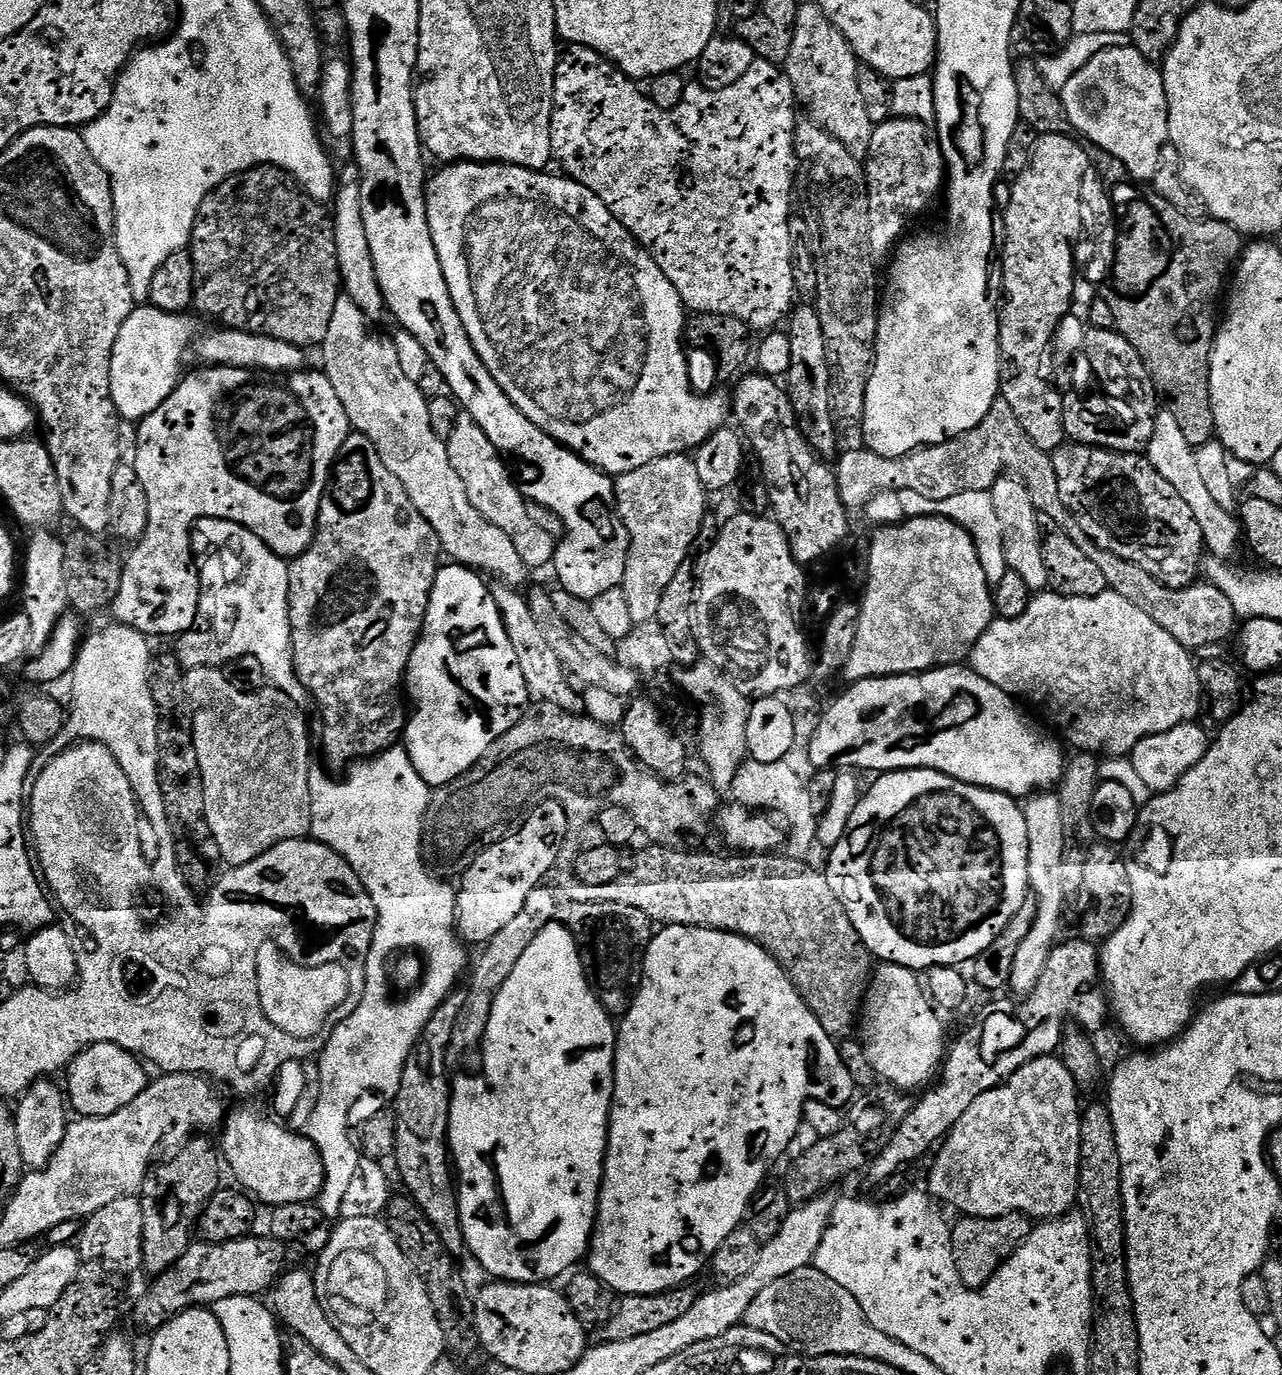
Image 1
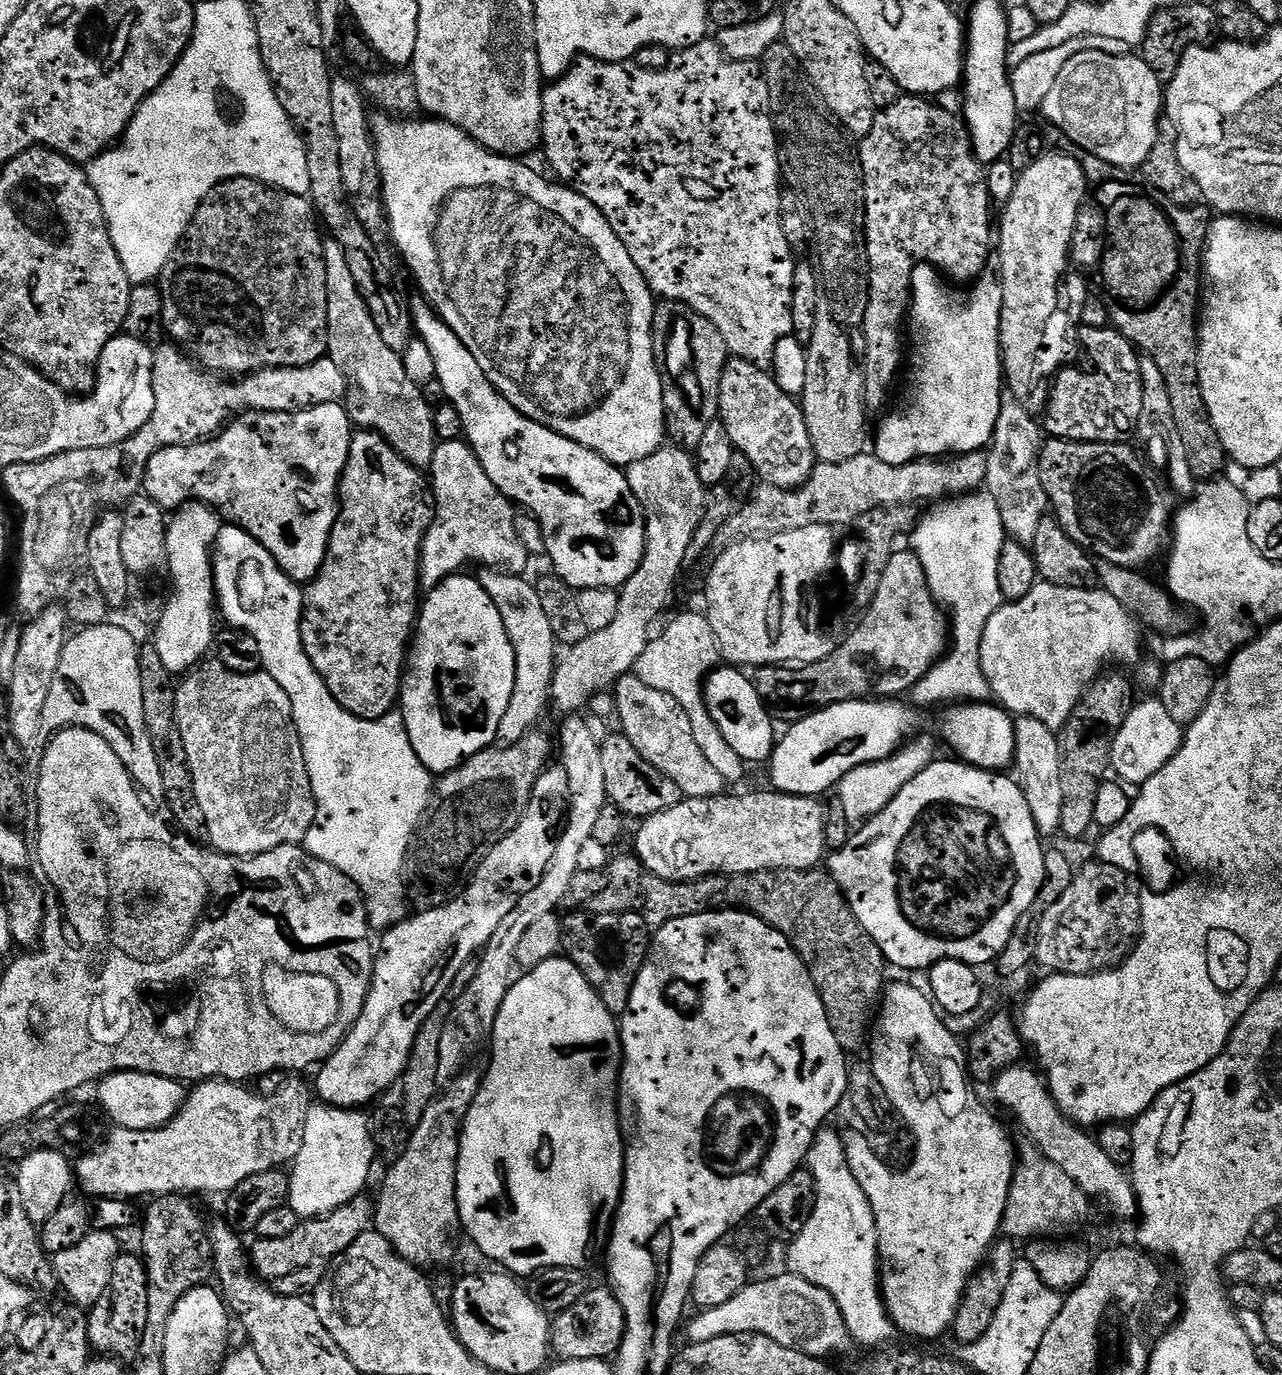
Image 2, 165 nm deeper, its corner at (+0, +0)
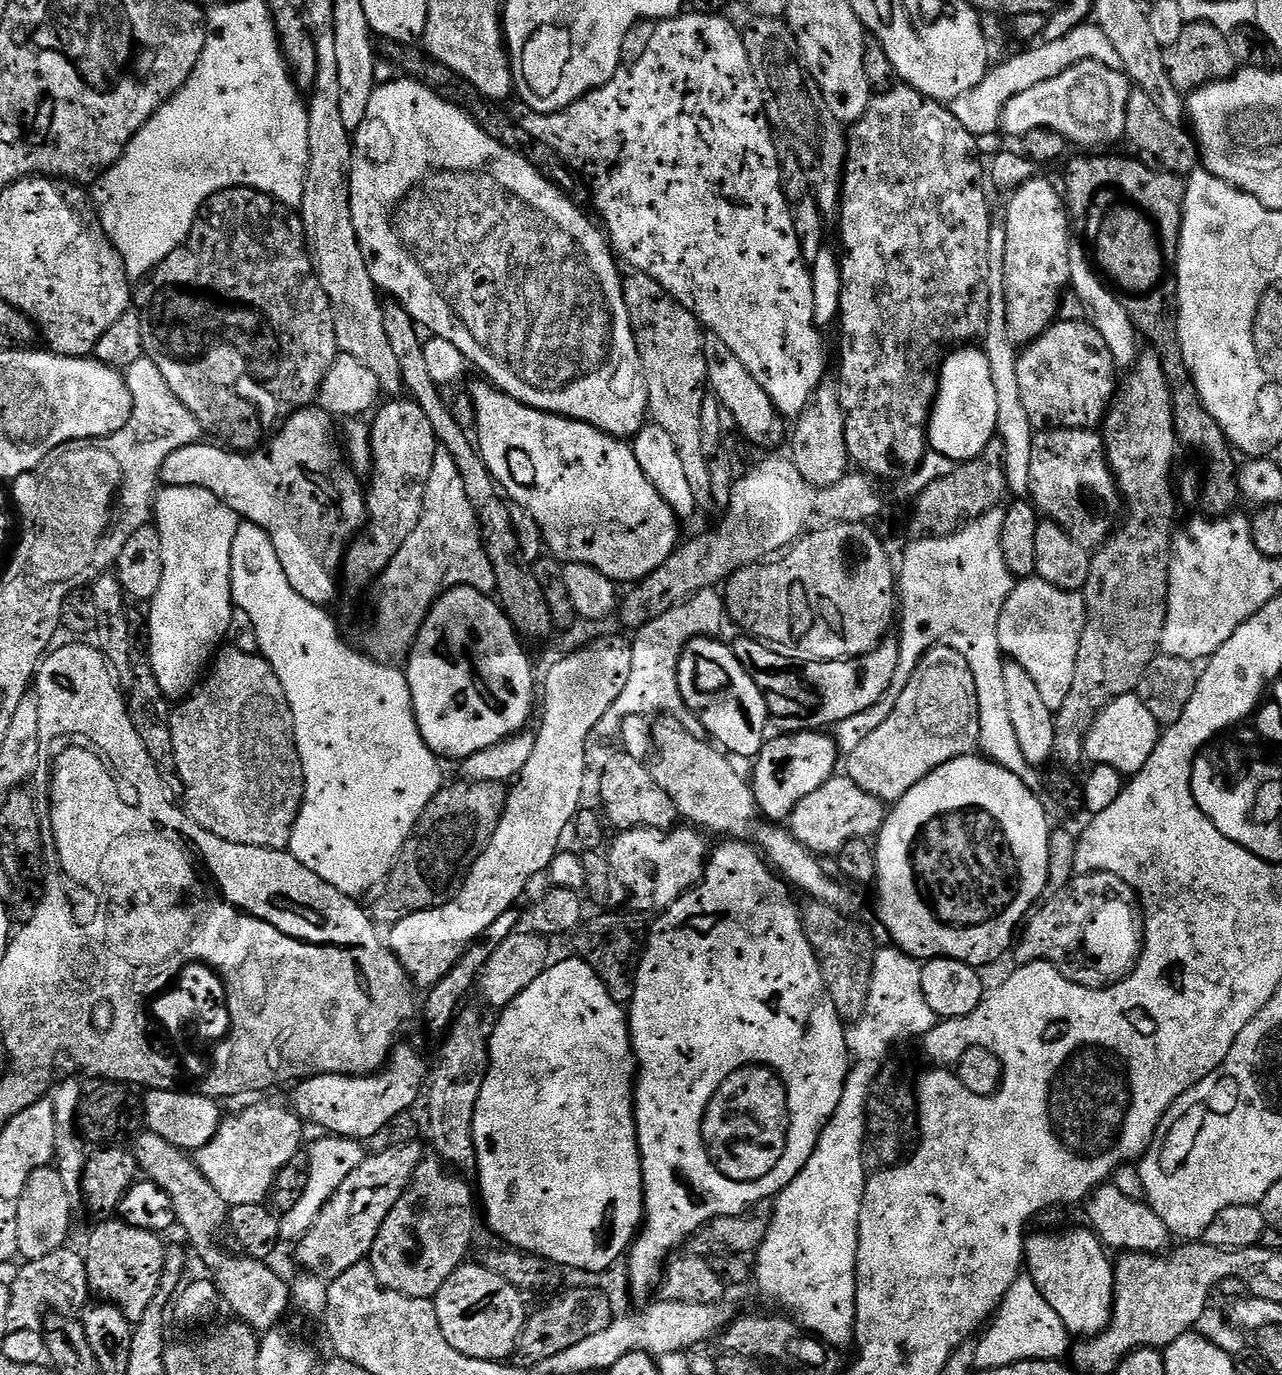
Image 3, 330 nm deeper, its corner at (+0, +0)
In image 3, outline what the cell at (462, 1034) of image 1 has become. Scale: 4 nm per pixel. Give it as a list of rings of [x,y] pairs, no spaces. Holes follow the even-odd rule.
[[[425,1158],[421,1160],[418,1170],[414,1170],[412,1180],[408,1184],[408,1189],[404,1191],[402,1198],[398,1198],[398,1203],[394,1205],[394,1210],[390,1210],[390,1214],[386,1214],[386,1222],[382,1222],[382,1230],[378,1230],[378,1238],[374,1238],[374,1246],[370,1253],[370,1263],[372,1265],[372,1272],[376,1275],[382,1287],[394,1290],[398,1294],[406,1294],[407,1296],[426,1300],[435,1297],[436,1292],[442,1286],[442,1282],[446,1282],[446,1278],[450,1278],[450,1274],[454,1274],[454,1270],[458,1270],[460,1265],[469,1259],[468,1247],[471,1246],[472,1235],[476,1232],[476,1216],[478,1220],[478,1212],[477,1209],[476,1212],[472,1209],[472,1196],[474,1200],[473,1185],[471,1188],[464,1180],[467,1179],[461,1178],[459,1175],[449,1171],[444,1161],[439,1158]]]

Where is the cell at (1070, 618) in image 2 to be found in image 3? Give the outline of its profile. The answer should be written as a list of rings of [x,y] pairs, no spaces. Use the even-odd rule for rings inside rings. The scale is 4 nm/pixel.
[[[1039,578],[1021,579],[1008,595],[998,618],[1000,651],[1034,678],[1042,699],[1053,713],[1066,702],[1066,694],[1074,686],[1078,642],[1082,642],[1082,630],[1087,622],[1088,609],[1080,592],[1055,588]]]

